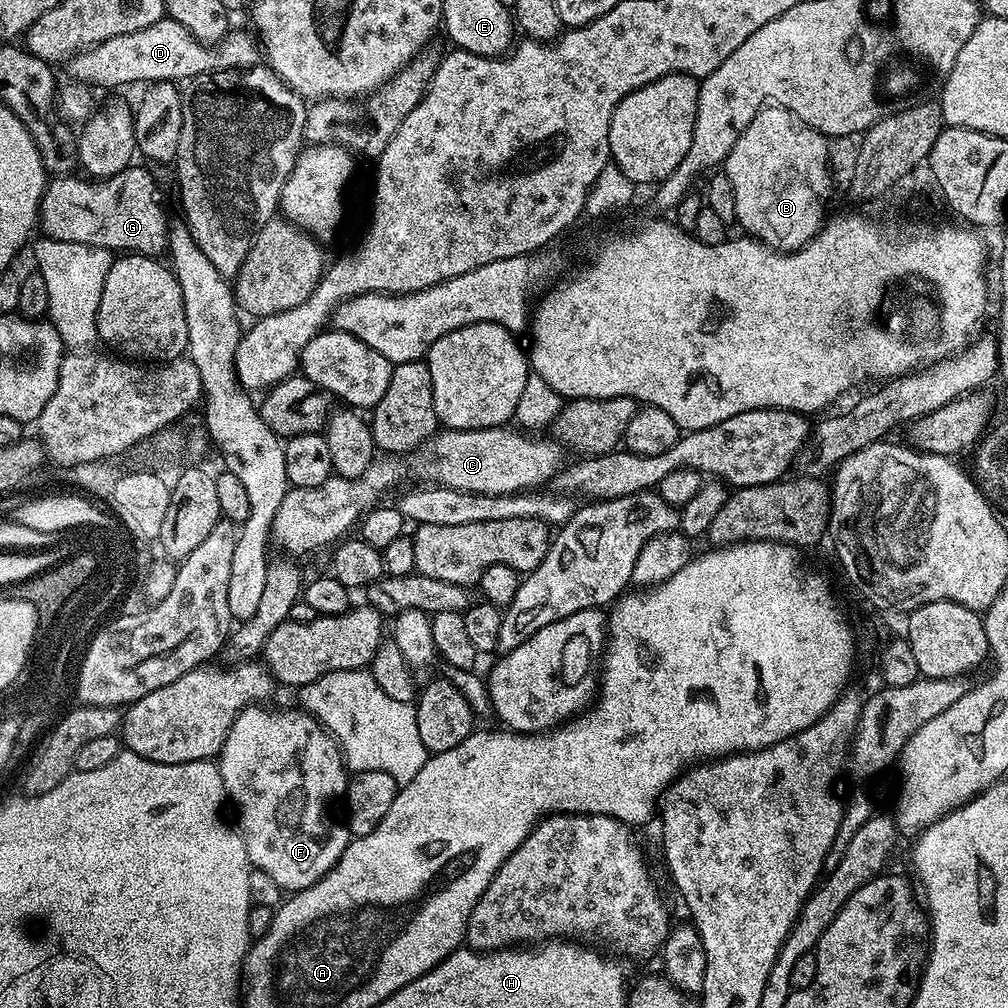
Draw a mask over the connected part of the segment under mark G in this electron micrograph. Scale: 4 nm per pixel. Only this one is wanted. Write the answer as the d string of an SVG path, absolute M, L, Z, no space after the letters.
M129 166L108 179L91 179L83 175L56 174L40 203L39 231L47 239L58 242L90 244L95 248L106 248L113 254L139 254L160 258L168 250L170 219L164 209L164 196L160 193L160 184L144 168Z

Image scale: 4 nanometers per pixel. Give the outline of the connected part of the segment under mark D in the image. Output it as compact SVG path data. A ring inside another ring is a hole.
M165 18L154 22L154 26L134 30L134 34L118 34L118 38L106 38L106 42L77 52L67 61L66 68L72 71L73 81L97 89L120 88L123 84L143 85L157 80L191 81L193 78L203 78L209 72L253 67L261 59L262 49L257 37L248 32L229 30L213 46L194 38L194 34L190 34L190 30L178 21Z

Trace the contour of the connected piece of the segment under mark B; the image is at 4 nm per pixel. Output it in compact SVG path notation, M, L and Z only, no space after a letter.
M765 106L761 108L760 113L754 118L754 122L750 122L750 126L746 126L746 130L738 138L738 142L734 142L734 150L730 150L728 159L722 165L723 175L728 176L734 186L736 219L739 227L744 227L743 231L751 236L753 240L760 240L763 244L768 244L775 248L777 252L792 252L796 248L802 248L805 244L809 244L825 223L824 207L827 206L828 199L831 198L832 194L834 195L832 174L829 171L828 147L829 141L822 133L817 128L811 128L805 120L800 120L796 117L789 108L779 106Z

